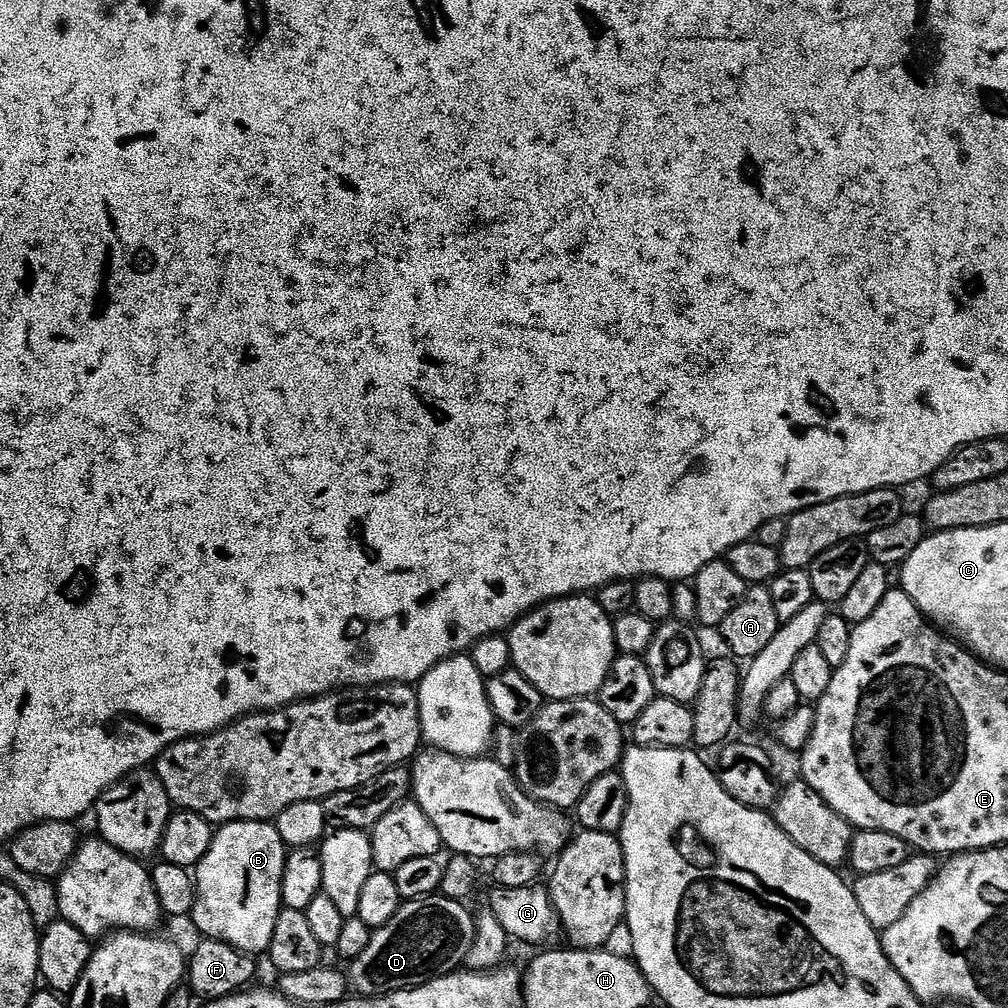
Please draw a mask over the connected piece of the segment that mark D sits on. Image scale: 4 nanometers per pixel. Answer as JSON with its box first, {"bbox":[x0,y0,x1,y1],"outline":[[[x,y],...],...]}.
{"bbox":[346,894,476,998],"outline":[[[439,894],[424,896],[421,900],[403,901],[398,914],[394,914],[386,926],[375,929],[366,950],[362,950],[359,958],[347,965],[346,977],[351,991],[360,998],[379,998],[407,988],[417,988],[431,980],[437,980],[439,976],[448,976],[457,971],[467,961],[476,933],[473,913],[468,913],[464,908],[467,907],[461,901]]]}

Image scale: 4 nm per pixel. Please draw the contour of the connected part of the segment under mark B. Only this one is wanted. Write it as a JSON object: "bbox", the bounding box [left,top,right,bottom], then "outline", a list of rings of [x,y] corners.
{"bbox":[190,820,286,953],"outline":[[[236,820],[215,829],[212,845],[194,869],[196,901],[190,913],[190,920],[196,923],[201,937],[221,940],[243,952],[267,953],[274,938],[274,922],[282,907],[282,874],[286,846],[278,834],[275,823],[263,820]]]}

